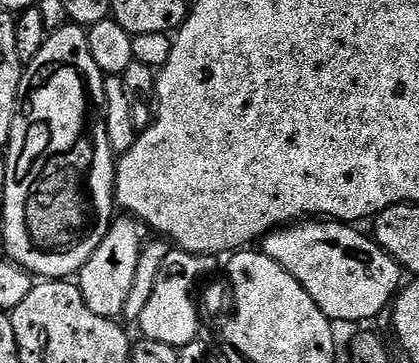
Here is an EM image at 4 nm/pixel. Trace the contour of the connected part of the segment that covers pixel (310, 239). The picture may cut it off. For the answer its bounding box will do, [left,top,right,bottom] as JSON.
[261,221,401,323]

